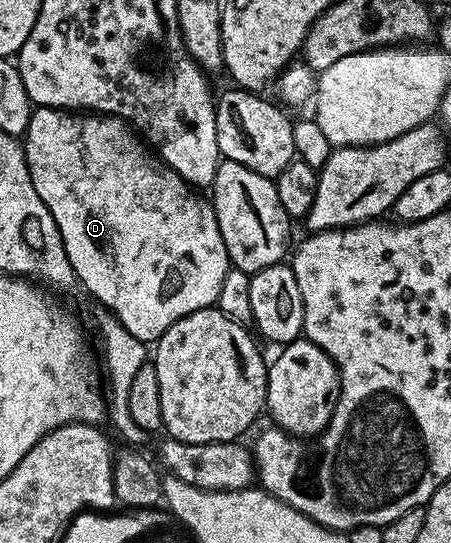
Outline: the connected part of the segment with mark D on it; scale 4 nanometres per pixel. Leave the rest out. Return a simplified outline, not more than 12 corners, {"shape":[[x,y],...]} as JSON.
{"shape":[[120,116],[23,147],[76,283],[156,342],[216,305],[212,203]]}

